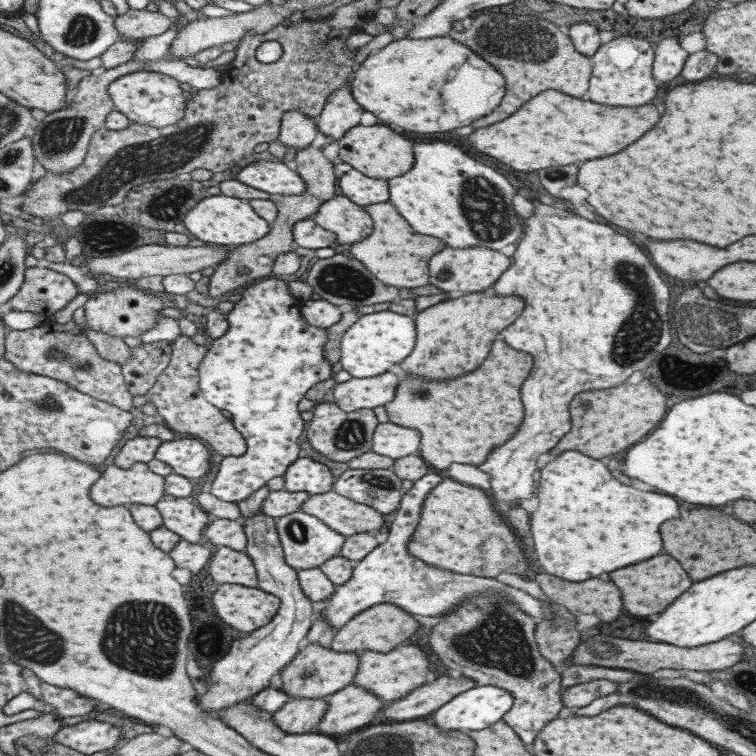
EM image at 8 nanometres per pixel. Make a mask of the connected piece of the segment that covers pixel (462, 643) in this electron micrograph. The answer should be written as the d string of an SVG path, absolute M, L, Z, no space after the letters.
M477 594L474 598L464 601L451 613L441 616L439 623L431 628L429 645L443 667L453 675L462 675L471 680L475 686L497 686L511 692L513 703L510 709L502 716L502 721L513 729L523 745L532 745L535 735L547 724L557 717L561 702L561 685L559 670L555 670L541 656L534 642L534 626L536 622L529 616L522 614L516 607L506 600L506 595Z

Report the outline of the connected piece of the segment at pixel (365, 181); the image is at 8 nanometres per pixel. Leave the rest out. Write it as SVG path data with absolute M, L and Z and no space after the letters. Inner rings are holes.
M355 169L341 174L337 180L342 196L359 206L388 201L388 187L385 180L369 178Z

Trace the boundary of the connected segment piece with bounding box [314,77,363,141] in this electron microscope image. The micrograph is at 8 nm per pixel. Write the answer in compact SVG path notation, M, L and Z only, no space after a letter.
M351 77L345 80L339 90L333 90L327 96L321 112L314 120L318 133L327 136L331 141L337 141L349 128L359 125L360 122L363 110L350 95L349 81Z

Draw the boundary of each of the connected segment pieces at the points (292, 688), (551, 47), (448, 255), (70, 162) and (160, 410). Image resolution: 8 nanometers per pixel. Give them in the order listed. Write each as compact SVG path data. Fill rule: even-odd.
M302 645L298 653L279 673L281 686L291 698L327 698L352 683L357 671L359 656L355 652L335 652L318 645Z
M491 8L471 14L470 18L471 25L468 28L453 28L448 37L463 43L469 50L475 50L475 54L481 54L481 58L487 58L487 62L491 62L491 66L495 66L505 78L505 96L501 98L499 106L491 114L475 120L471 124L473 128L489 126L507 118L541 90L553 88L575 98L581 98L587 92L592 71L591 59L575 50L568 34L557 30L558 23L539 26L541 20L531 16L527 18L509 12L491 12Z
M481 247L443 248L429 260L429 284L449 294L482 292L491 287L510 264L511 259L496 250Z
M129 59L115 68L104 70L98 76L91 74L85 76L70 92L69 101L63 109L47 113L42 122L35 125L29 135L32 142L31 155L43 167L44 172L57 176L57 174L65 174L83 163L91 136L97 130L104 128L107 113L114 110L111 99L106 94L107 85L124 74L131 74L142 68L143 62Z
M179 335L172 343L170 359L167 366L156 376L151 388L144 396L132 397L131 404L134 407L146 403L153 403L156 414L163 418L163 424L175 432L190 434L193 438L203 440L209 444L213 452L222 457L241 456L245 452L245 441L238 430L232 425L232 421L221 413L219 408L211 405L200 394L198 387L198 366L203 360L207 346L197 345L185 335Z

